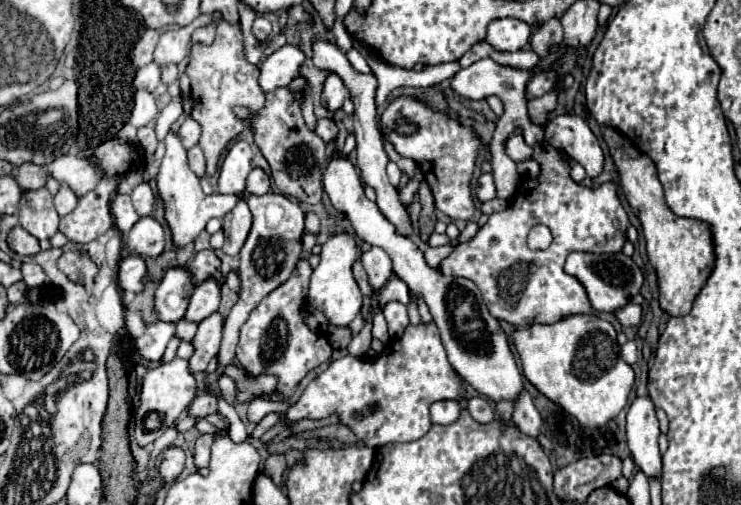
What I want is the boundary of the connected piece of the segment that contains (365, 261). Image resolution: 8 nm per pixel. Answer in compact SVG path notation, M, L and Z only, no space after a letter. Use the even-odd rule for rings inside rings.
M373 246L369 252L361 254L361 264L369 276L369 286L375 290L373 294L377 294L381 290L381 286L391 278L393 274L393 266L391 266L391 258L387 256L387 252L383 248Z

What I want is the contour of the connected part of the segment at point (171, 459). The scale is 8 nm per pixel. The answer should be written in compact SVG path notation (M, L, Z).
M169 446L163 452L163 460L159 464L159 482L161 484L173 484L175 478L181 474L185 464L185 452L181 448Z

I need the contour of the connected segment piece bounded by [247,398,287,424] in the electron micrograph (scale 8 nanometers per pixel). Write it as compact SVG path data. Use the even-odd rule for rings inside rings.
M255 398L251 404L249 404L249 412L247 412L247 418L251 422L261 422L261 418L269 412L283 412L287 410L287 402L285 400L261 400L261 398Z

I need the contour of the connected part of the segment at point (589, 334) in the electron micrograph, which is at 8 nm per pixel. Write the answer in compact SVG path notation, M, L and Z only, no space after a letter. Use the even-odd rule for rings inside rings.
M569 316L557 324L533 324L513 334L525 378L551 402L559 404L587 428L603 428L629 400L633 368L621 358L615 328L597 316Z

